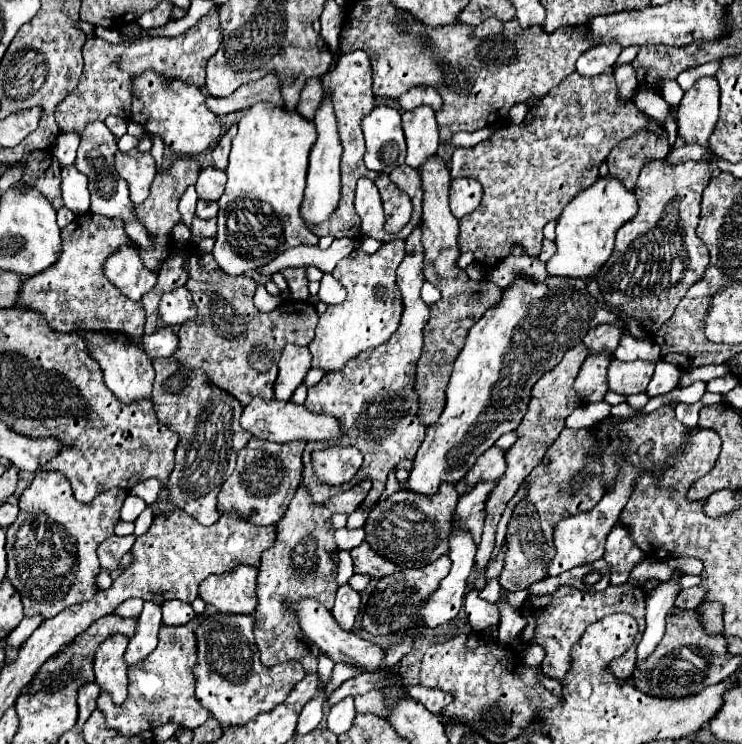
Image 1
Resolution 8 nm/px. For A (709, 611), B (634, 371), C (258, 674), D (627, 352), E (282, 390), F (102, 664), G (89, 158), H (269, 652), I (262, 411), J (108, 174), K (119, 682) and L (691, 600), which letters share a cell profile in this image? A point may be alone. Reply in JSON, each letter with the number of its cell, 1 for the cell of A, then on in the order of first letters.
{"A":1,"B":2,"C":3,"D":4,"E":5,"F":6,"G":7,"H":8,"I":9,"J":7,"K":6,"L":10}

